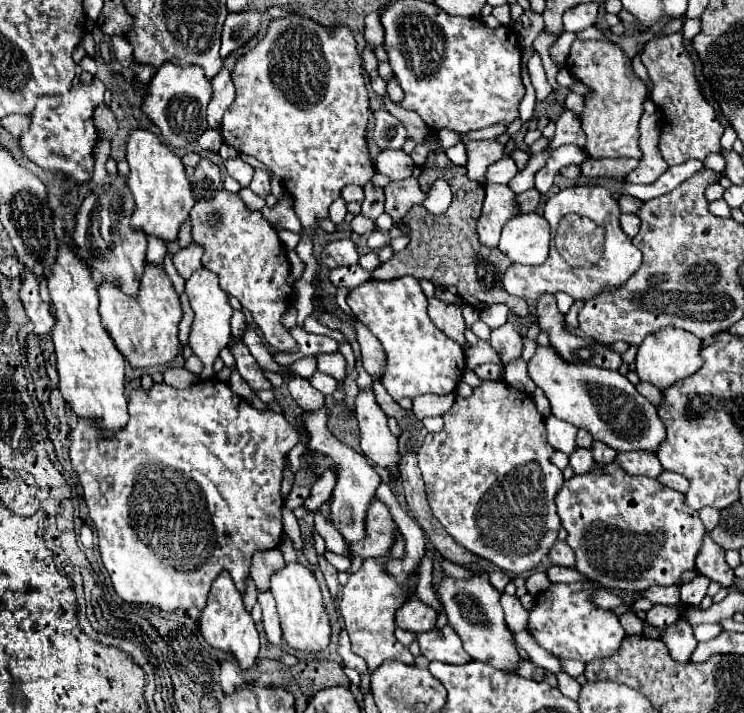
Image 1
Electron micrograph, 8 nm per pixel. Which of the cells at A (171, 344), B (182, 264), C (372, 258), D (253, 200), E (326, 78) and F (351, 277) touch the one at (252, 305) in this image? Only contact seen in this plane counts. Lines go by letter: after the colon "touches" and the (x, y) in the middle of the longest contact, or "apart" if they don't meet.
A: apart
B: touches (202, 248)
C: apart
D: touches (245, 203)
E: touches (294, 295)
F: apart

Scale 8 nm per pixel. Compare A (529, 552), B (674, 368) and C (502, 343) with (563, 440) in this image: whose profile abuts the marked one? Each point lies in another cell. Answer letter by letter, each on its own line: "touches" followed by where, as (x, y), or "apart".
A: touches (546, 436)
B: apart
C: apart

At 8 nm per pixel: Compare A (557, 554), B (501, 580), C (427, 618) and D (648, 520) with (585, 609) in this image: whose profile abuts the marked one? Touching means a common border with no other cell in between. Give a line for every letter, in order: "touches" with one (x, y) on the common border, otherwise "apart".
A: apart
B: apart
C: apart
D: touches (576, 580)

